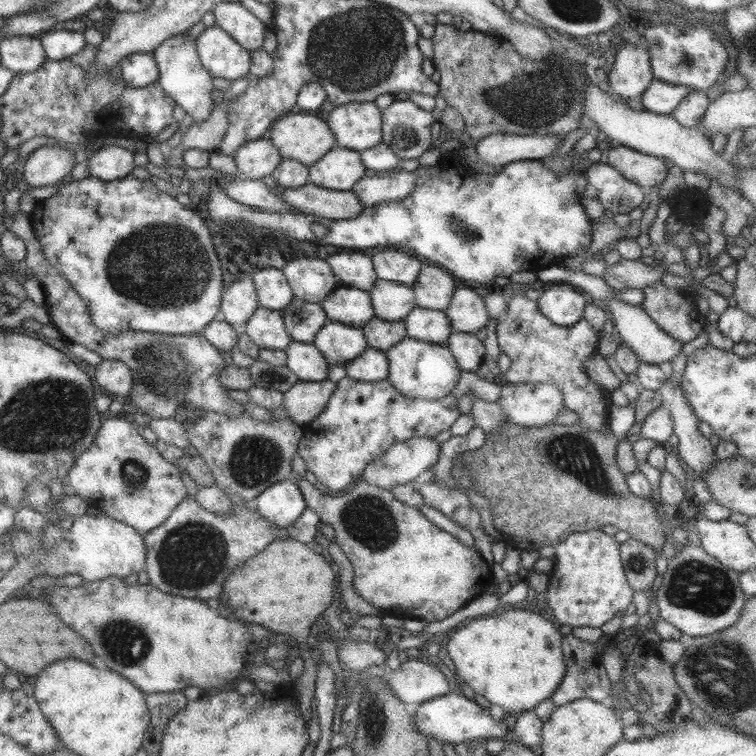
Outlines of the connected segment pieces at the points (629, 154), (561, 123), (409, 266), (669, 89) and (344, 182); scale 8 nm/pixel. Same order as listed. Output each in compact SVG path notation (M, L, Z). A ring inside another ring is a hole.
M614 144L606 154L607 165L613 167L623 179L641 188L660 185L668 173L668 166L665 166L663 159L622 145Z
M437 22L434 33L430 37L433 57L431 58L435 70L439 73L439 94L446 105L451 106L462 117L465 133L474 141L485 136L502 133L513 135L559 136L581 128L579 120L583 116L583 100L585 100L587 77L590 72L577 62L577 58L559 54L555 58L547 58L535 62L523 58L511 48L511 44L503 37L488 35L472 28L462 31L455 25Z
M389 248L371 256L376 277L411 287L424 261Z
M652 79L638 100L644 111L671 115L675 106L681 102L681 97L685 96L689 89L689 86L667 84L662 80Z
M335 146L308 168L307 184L333 191L349 191L367 174L359 153Z

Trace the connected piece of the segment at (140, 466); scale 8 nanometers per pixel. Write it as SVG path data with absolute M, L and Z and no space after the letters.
M112 416L100 423L94 444L75 459L67 472L66 481L75 491L75 495L85 499L91 506L102 509L112 519L132 526L141 534L159 526L187 496L178 468L174 463L163 459L154 445L147 443L137 433L135 425L126 416Z

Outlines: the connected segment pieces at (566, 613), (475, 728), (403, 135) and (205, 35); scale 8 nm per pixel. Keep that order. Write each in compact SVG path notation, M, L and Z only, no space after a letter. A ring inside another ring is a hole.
M591 529L579 532L568 532L554 545L554 561L548 573L550 582L546 589L546 603L553 613L553 620L564 627L589 626L599 628L616 618L619 612L632 607L633 590L627 585L625 571L621 564L618 546L615 541L601 529Z
M451 691L430 698L425 702L419 703L416 707L411 708L413 718L413 725L424 737L430 736L437 742L443 744L459 744L465 740L488 740L501 739L505 734L506 725L503 720L493 720L488 711L484 711L473 700L466 697L452 693Z
M397 100L380 112L382 118L382 144L400 160L419 159L434 145L431 125L435 118L431 112L421 110L409 100Z
M219 26L204 27L195 41L200 63L214 77L232 81L249 74L250 51L237 44Z

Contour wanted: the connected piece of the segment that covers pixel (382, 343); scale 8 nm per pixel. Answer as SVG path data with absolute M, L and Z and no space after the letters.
M373 316L361 329L365 335L367 346L383 353L389 350L396 342L406 337L404 321L391 322Z

